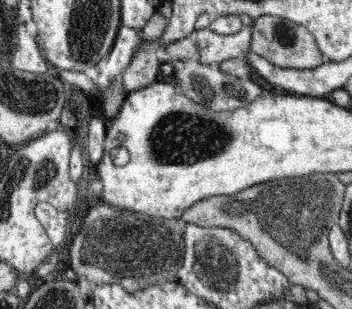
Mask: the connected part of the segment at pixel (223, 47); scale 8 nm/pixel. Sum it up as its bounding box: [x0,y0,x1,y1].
[193,24,252,66]

